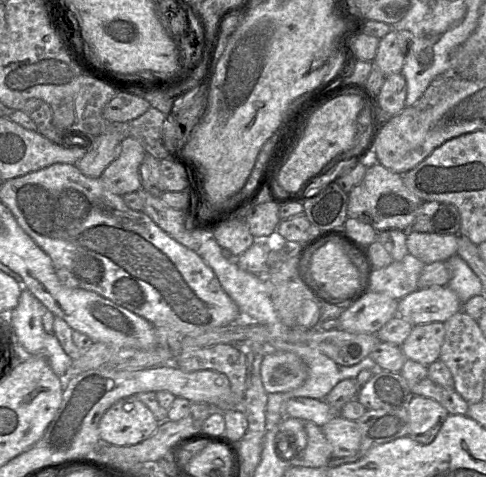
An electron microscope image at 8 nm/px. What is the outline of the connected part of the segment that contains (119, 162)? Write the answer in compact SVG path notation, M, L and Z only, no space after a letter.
M126 136L121 143L121 153L111 162L100 179L111 192L123 196L141 189L139 168L146 151L132 136Z

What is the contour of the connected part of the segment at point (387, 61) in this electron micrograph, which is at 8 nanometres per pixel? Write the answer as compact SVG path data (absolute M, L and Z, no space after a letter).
M392 30L379 41L373 60L384 76L401 73L405 56L411 45L411 33L406 30Z

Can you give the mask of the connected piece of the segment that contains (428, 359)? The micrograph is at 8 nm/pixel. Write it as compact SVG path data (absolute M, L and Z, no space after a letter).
M442 322L414 325L401 345L402 352L406 359L428 367L439 359L444 335L445 326Z

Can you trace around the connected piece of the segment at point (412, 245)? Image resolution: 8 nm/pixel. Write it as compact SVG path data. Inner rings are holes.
M407 231L406 245L408 253L425 264L446 261L457 253L456 234L437 234Z

